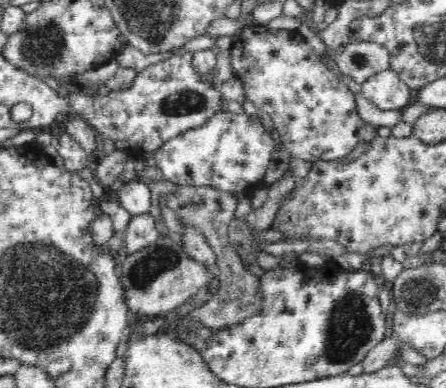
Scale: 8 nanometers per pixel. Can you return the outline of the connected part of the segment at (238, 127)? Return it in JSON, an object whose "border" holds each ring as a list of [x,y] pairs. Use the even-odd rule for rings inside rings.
{"border":[[[220,112],[212,116],[206,124],[175,136],[167,140],[156,152],[152,154],[156,160],[156,166],[162,170],[163,178],[178,185],[210,186],[214,189],[236,195],[250,186],[262,185],[267,166],[272,160],[272,154],[276,150],[276,144],[270,137],[270,132],[262,125],[256,115],[245,112],[232,113]]]}

